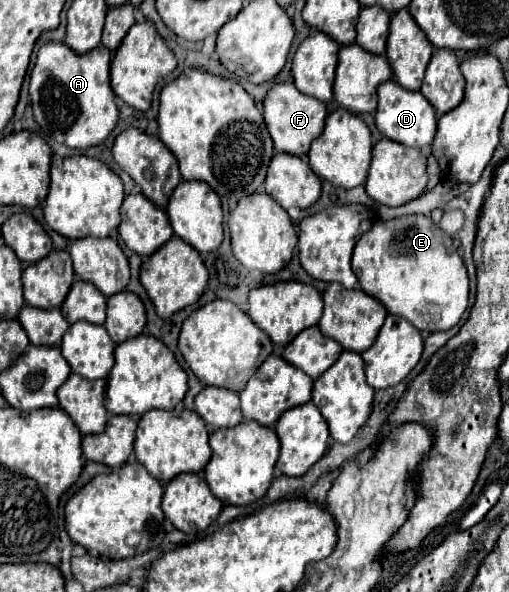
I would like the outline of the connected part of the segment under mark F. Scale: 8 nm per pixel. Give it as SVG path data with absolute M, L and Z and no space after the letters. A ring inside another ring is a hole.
M291 81L277 83L271 87L263 101L263 117L267 123L267 129L273 137L275 149L279 153L291 153L295 157L305 157L309 153L311 143L323 133L327 107L323 101L303 95Z

